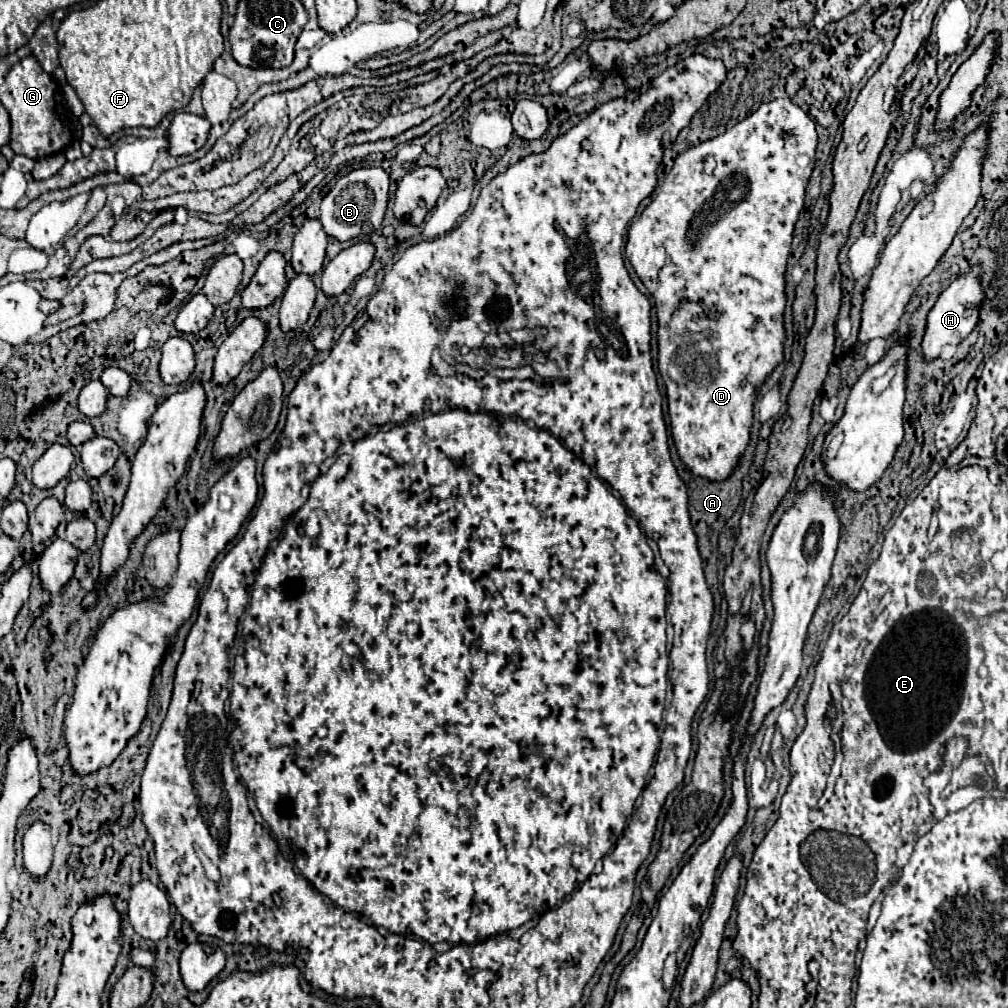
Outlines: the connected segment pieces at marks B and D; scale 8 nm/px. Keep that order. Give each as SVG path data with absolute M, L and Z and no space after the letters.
M359 168L351 174L337 180L337 184L331 188L331 192L321 202L321 216L319 222L323 230L337 238L339 242L347 242L359 236L373 234L381 222L383 214L387 210L389 200L389 176L383 168Z
M777 98L769 104L761 104L757 112L747 116L745 120L737 122L731 130L701 142L699 146L689 148L681 156L677 156L673 170L665 176L663 186L659 188L657 196L649 202L649 206L641 212L639 220L633 222L629 228L629 240L625 246L625 254L645 284L645 288L651 292L655 300L657 310L657 346L659 346L659 374L667 388L667 410L671 420L671 436L677 446L679 458L685 462L685 466L697 474L705 476L709 480L725 480L735 466L739 464L739 456L745 452L749 444L749 430L753 420L753 400L757 394L755 384L761 384L767 374L783 360L783 340L785 340L785 328L783 328L783 312L785 312L785 264L791 254L791 238L795 222L803 210L803 196L807 180L815 166L815 146L817 146L817 132L813 120L807 116L805 110L801 110L797 104L793 104L789 98Z

